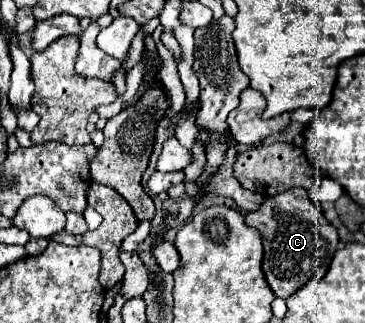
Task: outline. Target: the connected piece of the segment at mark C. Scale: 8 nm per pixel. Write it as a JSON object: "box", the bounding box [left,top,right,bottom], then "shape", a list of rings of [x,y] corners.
{"box":[245,188,339,298],"shape":[[[291,188],[287,192],[281,192],[277,196],[267,196],[261,206],[255,212],[245,214],[245,224],[253,226],[261,232],[263,236],[263,274],[277,298],[289,298],[293,296],[299,288],[303,288],[313,276],[325,276],[327,268],[331,264],[331,258],[337,250],[339,236],[337,230],[327,222],[327,218],[321,214],[317,204],[313,202],[311,194],[305,188]]]}

